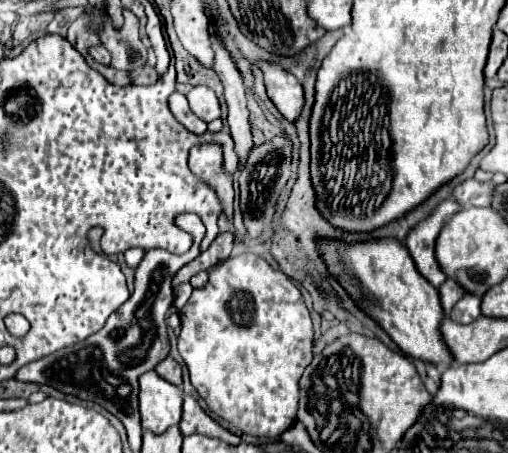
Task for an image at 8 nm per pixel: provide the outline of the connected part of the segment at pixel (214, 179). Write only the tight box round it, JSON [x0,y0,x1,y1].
[190,145,232,215]

